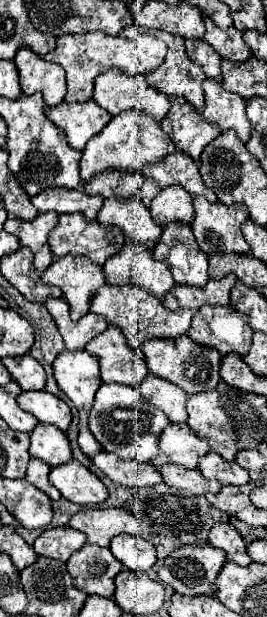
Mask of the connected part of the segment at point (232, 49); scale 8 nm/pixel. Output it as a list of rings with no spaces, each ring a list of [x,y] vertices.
[[[208,16],[204,18],[206,22],[206,34],[204,40],[226,60],[232,62],[244,62],[250,58],[250,48],[248,44],[242,40],[242,32],[236,28],[218,28]]]

